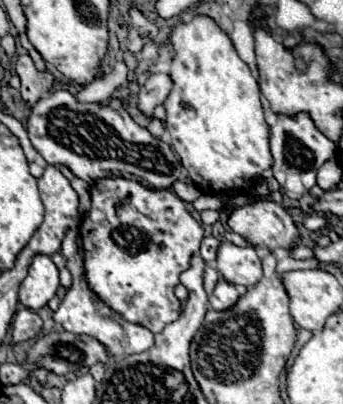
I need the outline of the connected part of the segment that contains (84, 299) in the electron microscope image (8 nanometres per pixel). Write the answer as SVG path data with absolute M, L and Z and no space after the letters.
M69 230L65 240L63 240L63 248L61 252L67 256L67 268L73 276L73 286L67 290L59 310L53 314L55 322L59 326L63 326L67 332L73 334L89 334L93 338L97 338L101 344L107 346L111 356L121 356L121 354L137 354L137 352L145 352L153 346L153 334L139 324L131 324L125 322L117 312L113 312L107 304L103 304L87 286L85 280L85 272L83 272L83 250L81 250L81 240L79 234L75 230Z

